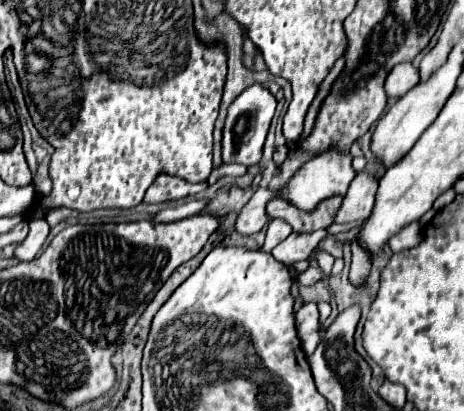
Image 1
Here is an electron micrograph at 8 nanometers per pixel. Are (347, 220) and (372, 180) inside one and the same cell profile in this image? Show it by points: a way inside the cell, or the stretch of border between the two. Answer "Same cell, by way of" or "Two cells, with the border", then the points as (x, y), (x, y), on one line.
Same cell, by way of (351, 212)

